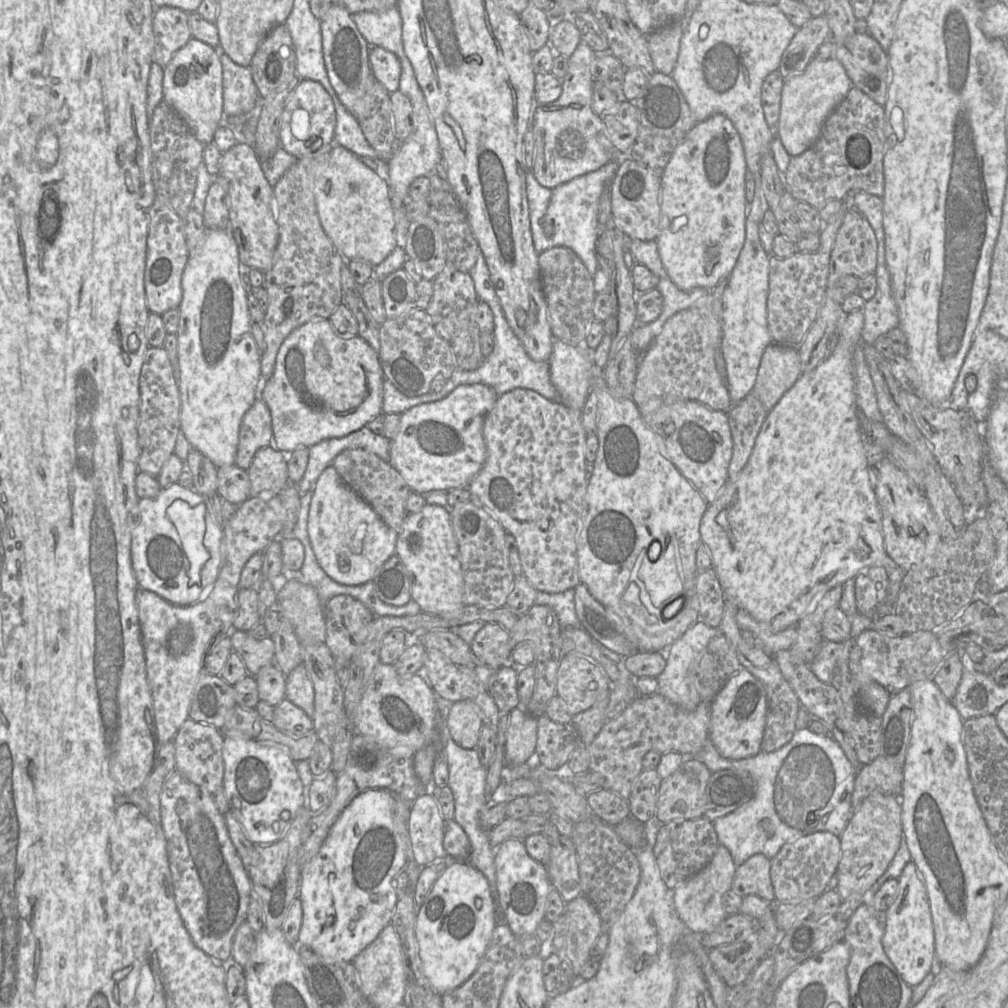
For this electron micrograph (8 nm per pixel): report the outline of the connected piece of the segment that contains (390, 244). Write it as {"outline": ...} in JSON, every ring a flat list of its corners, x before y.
{"outline":[[334,144,331,147,327,163,322,164,316,170,314,196,321,225,345,260,359,259,372,266,377,266,397,246,394,212,388,184,352,151,339,144]]}

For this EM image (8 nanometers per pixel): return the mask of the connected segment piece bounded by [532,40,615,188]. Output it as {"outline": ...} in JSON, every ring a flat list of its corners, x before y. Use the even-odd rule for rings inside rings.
{"outline":[[582,40,568,58,568,69,562,81,560,97,550,104,537,105,534,108,532,132,535,141,535,155,532,172,539,184,546,188,555,188,578,176,598,170,614,158,615,149,606,134,604,123,592,109,592,64,596,56,597,53]]}

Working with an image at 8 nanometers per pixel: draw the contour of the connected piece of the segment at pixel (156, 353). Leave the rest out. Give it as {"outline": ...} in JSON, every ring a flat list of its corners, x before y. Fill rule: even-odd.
{"outline":[[163,346,151,347,144,355,140,379,140,412,138,423,138,444,140,455,138,468,157,477,164,463,174,453,175,443,181,431,181,400,178,382,174,376,173,366]]}

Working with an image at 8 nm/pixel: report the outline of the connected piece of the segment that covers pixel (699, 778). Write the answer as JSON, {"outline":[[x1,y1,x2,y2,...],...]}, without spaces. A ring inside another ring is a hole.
{"outline":[[687,758,670,776,662,779,656,803,656,822,701,818,706,807,705,789,710,770,704,763]]}

